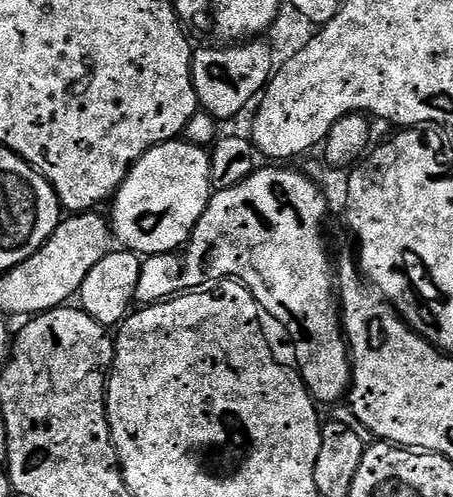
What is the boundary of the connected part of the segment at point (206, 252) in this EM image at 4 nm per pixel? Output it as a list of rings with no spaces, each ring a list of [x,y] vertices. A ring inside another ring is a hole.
[[[267,165],[255,172],[245,181],[241,181],[241,185],[233,185],[233,189],[225,189],[224,191],[215,191],[212,194],[209,205],[205,209],[205,213],[201,217],[201,221],[197,221],[197,225],[193,229],[190,239],[187,241],[185,254],[187,254],[187,264],[176,273],[174,271],[175,258],[174,254],[170,255],[153,255],[142,260],[143,272],[141,277],[137,277],[137,289],[135,290],[134,302],[139,305],[150,305],[153,303],[161,303],[172,298],[173,291],[171,291],[171,283],[175,287],[183,287],[179,289],[199,289],[207,283],[210,279],[214,281],[222,281],[227,279],[239,280],[244,286],[251,291],[251,295],[256,300],[262,300],[270,311],[274,312],[278,320],[281,321],[283,327],[289,327],[293,331],[293,335],[297,337],[295,345],[299,345],[299,361],[303,367],[303,374],[301,375],[303,383],[306,385],[311,394],[311,398],[318,404],[335,403],[342,396],[343,398],[348,394],[351,386],[351,363],[350,350],[348,348],[346,338],[342,333],[342,316],[340,308],[337,306],[337,287],[333,282],[333,255],[327,252],[327,243],[323,240],[323,222],[327,219],[327,199],[323,196],[323,191],[310,179],[307,175],[302,175],[299,171],[286,171],[286,166],[283,165]]]

